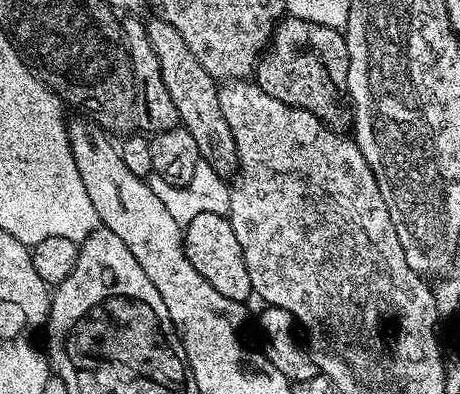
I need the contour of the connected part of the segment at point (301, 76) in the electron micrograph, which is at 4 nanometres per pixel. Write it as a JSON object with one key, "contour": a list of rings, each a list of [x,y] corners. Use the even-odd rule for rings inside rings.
{"contour":[[[286,16],[273,29],[268,49],[257,61],[255,81],[267,96],[275,96],[275,100],[283,100],[283,104],[288,106],[303,108],[325,125],[345,132],[354,125],[353,105],[345,83],[348,62],[342,31],[323,24],[311,24],[311,20]]]}

